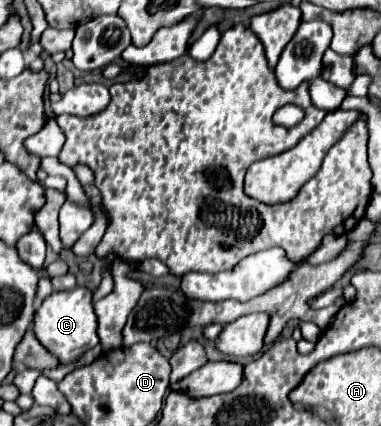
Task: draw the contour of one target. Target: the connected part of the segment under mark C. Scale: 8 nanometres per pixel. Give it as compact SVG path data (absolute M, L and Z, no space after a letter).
M76 286L68 292L52 292L36 310L34 334L40 344L58 358L60 364L72 364L82 358L90 348L98 346L92 292L86 286Z

